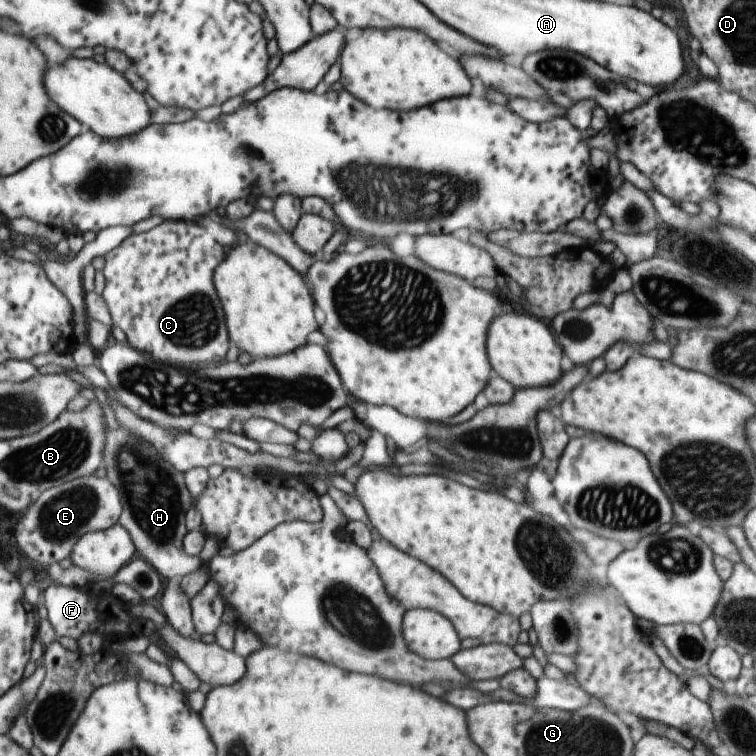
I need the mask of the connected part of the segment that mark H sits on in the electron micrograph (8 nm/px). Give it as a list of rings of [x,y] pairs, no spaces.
[[[119,422],[116,425],[116,429],[105,426],[107,438],[104,441],[107,446],[101,467],[105,469],[105,477],[121,492],[121,526],[131,535],[138,556],[150,564],[163,581],[177,582],[183,575],[195,572],[201,564],[197,555],[185,554],[182,547],[182,538],[186,533],[185,512],[193,504],[183,472],[177,472],[169,462],[165,462],[153,446],[123,430]]]

